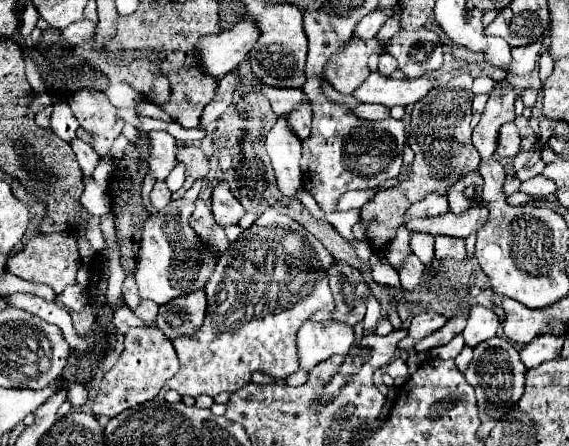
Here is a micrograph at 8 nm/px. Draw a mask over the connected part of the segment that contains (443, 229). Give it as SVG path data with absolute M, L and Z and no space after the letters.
M486 207L470 209L456 217L456 213L448 211L446 217L426 217L426 219L410 219L406 229L412 233L430 233L430 235L448 235L468 239L470 233L476 233L486 223Z

